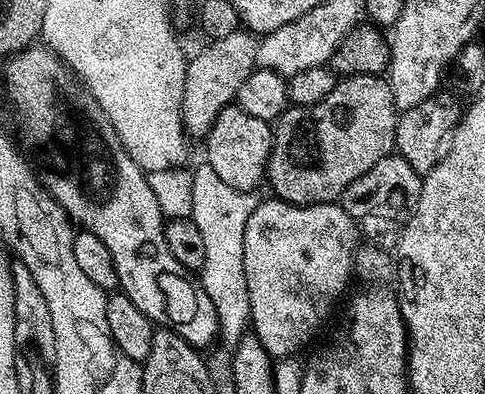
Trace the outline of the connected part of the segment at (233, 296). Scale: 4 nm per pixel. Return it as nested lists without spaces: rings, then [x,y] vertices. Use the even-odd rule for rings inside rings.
[[[204,161],[199,162],[199,167],[194,167],[192,172],[192,201],[194,204],[191,216],[194,224],[200,229],[200,234],[204,237],[204,265],[200,272],[200,282],[208,293],[208,297],[212,297],[212,305],[216,305],[221,334],[238,337],[247,330],[250,323],[248,281],[244,281],[244,225],[248,225],[248,217],[252,209],[256,209],[260,199],[254,191],[232,189],[232,185],[226,184]]]

